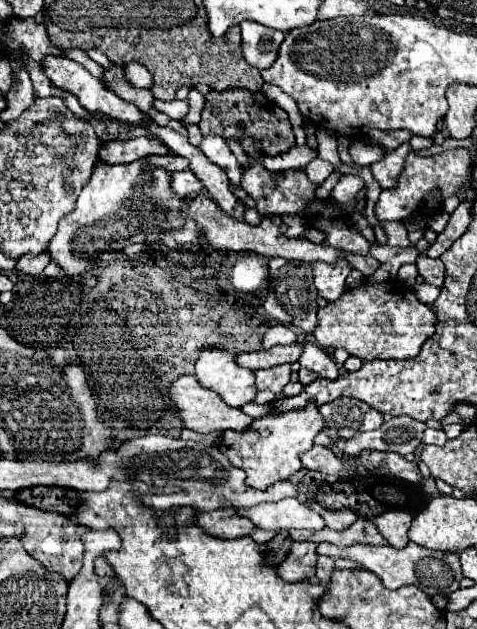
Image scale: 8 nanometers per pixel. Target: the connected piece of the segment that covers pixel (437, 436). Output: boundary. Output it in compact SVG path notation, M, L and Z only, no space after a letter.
M426 429L424 431L424 443L432 443L432 445L444 445L448 441L446 433L442 429Z

